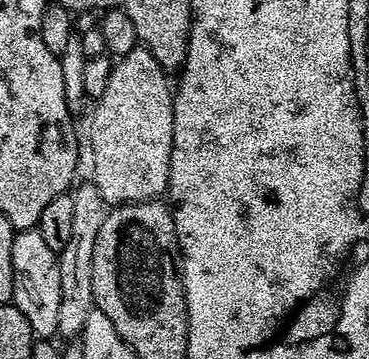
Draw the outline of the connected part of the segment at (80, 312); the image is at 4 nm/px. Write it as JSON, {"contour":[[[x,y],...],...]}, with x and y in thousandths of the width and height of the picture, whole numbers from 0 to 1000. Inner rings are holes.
{"contour":[[[236,501],[211,526],[201,526],[195,657],[187,663],[187,685],[176,685],[171,702],[157,705],[165,741],[165,855],[154,872],[157,933],[173,942],[203,942],[222,928],[230,908],[230,886],[257,858],[252,830],[252,682],[263,674],[263,643],[290,593],[290,571],[274,552],[249,504]]]}

